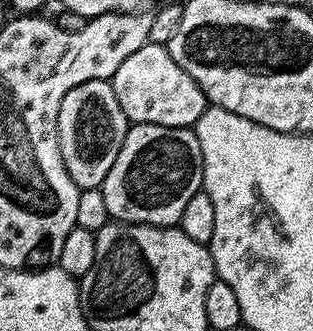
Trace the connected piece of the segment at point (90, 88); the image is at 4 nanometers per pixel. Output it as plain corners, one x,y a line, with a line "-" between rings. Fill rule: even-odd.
109,80
89,81
64,95
58,112
58,142
64,167
79,190
101,189
126,138
128,122

